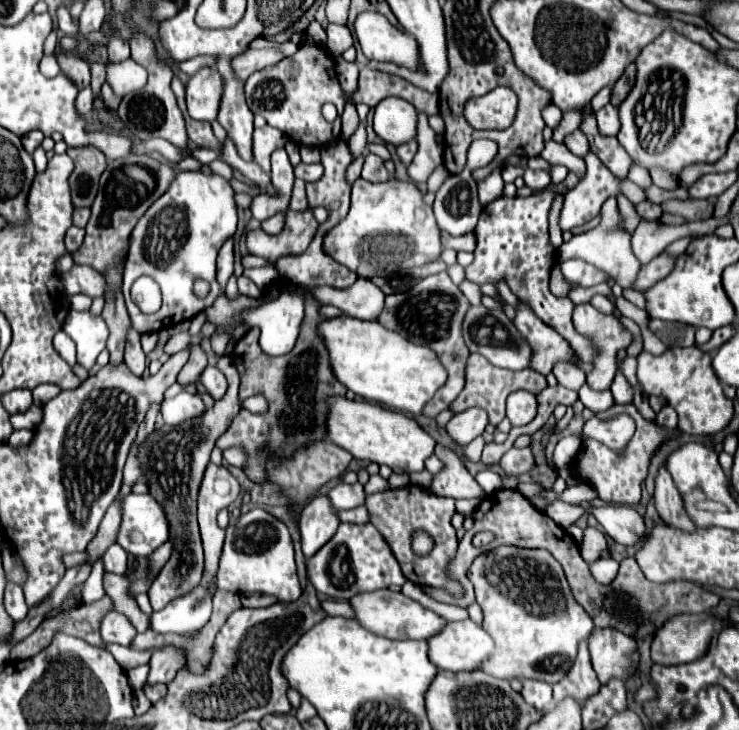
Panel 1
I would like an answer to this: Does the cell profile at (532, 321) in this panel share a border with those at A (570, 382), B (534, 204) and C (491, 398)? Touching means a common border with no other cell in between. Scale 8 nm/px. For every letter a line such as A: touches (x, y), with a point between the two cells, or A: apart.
A: touches (559, 362)
B: touches (552, 328)
C: touches (538, 371)

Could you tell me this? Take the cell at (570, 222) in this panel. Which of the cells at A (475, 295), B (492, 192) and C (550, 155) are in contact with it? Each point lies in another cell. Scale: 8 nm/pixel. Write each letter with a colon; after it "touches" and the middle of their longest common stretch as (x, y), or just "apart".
A: apart
B: apart
C: touches (586, 168)

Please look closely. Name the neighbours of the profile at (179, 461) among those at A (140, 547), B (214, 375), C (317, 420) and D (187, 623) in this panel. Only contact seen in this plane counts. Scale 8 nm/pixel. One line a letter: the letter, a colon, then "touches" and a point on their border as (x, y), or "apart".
A: touches (164, 513)
B: touches (225, 379)
C: touches (238, 377)
D: touches (175, 598)

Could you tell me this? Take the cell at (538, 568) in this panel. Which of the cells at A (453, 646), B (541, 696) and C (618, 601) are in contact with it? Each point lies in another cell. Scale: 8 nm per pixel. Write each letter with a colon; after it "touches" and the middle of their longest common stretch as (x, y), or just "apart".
A: touches (493, 645)
B: touches (538, 679)
C: touches (562, 570)

